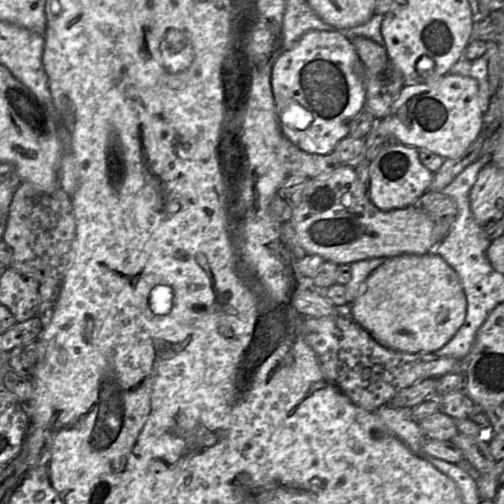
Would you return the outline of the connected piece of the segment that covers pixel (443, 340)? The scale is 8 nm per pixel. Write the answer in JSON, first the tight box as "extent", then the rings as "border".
{"extent":[350,251,467,353],"border":[[[432,251],[422,254],[422,255],[413,255],[413,254],[402,254],[399,256],[389,257],[385,262],[375,269],[372,274],[369,276],[359,296],[350,306],[350,317],[358,323],[362,328],[369,332],[369,334],[381,345],[387,347],[390,350],[401,352],[401,353],[434,353],[436,350],[442,348],[447,344],[456,332],[460,329],[462,324],[465,321],[467,309],[467,301],[465,293],[461,282],[459,280],[458,274],[456,271],[438,254],[433,253]]]}

